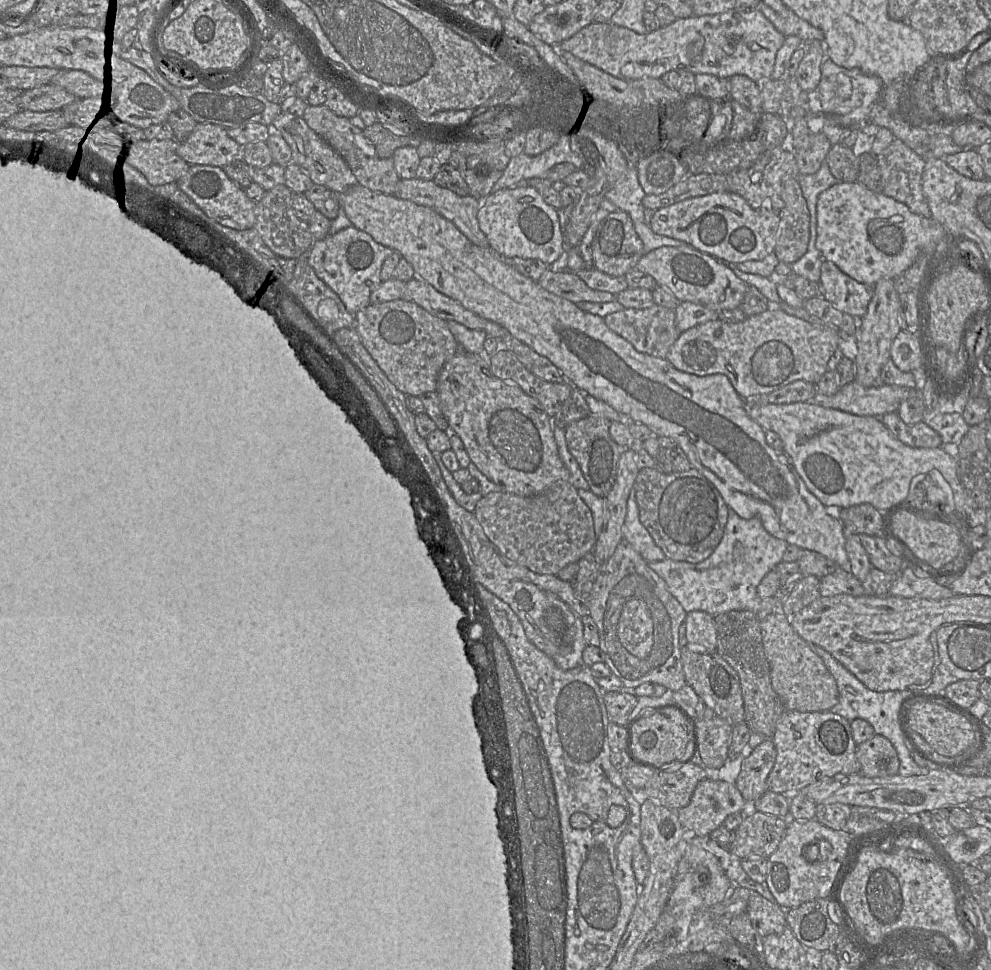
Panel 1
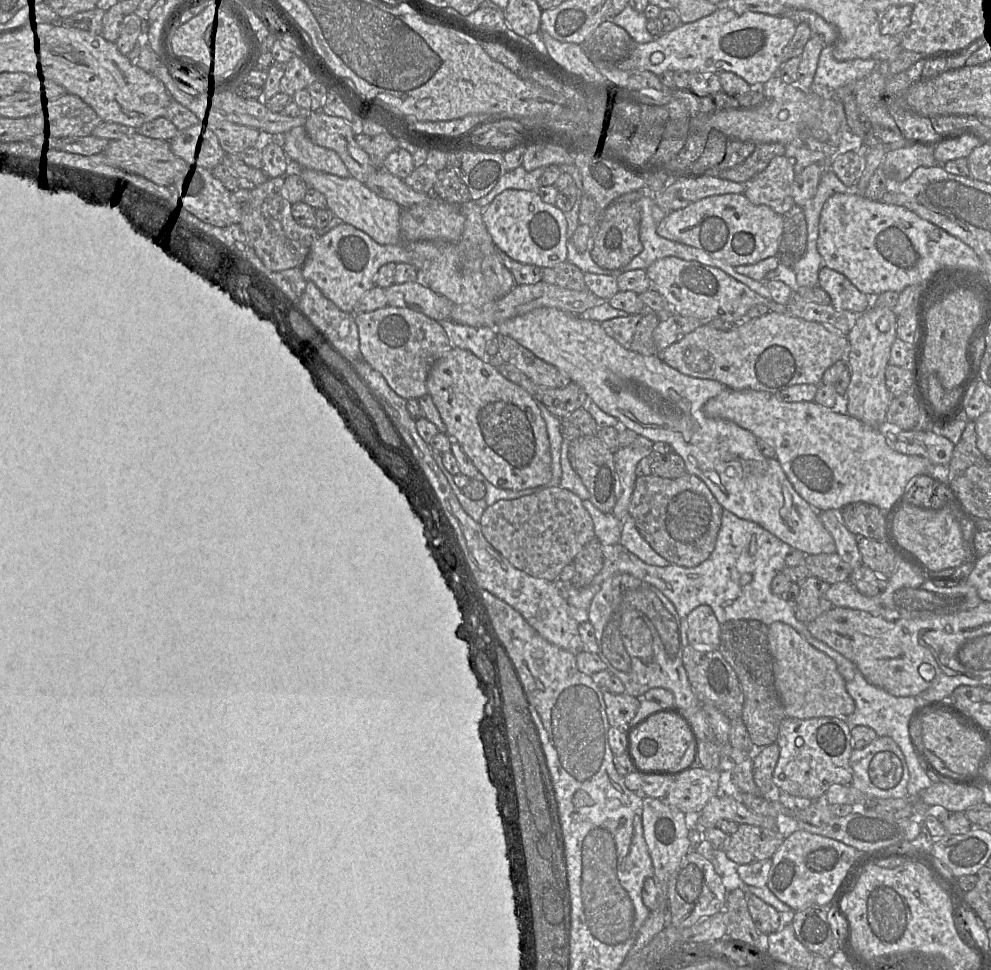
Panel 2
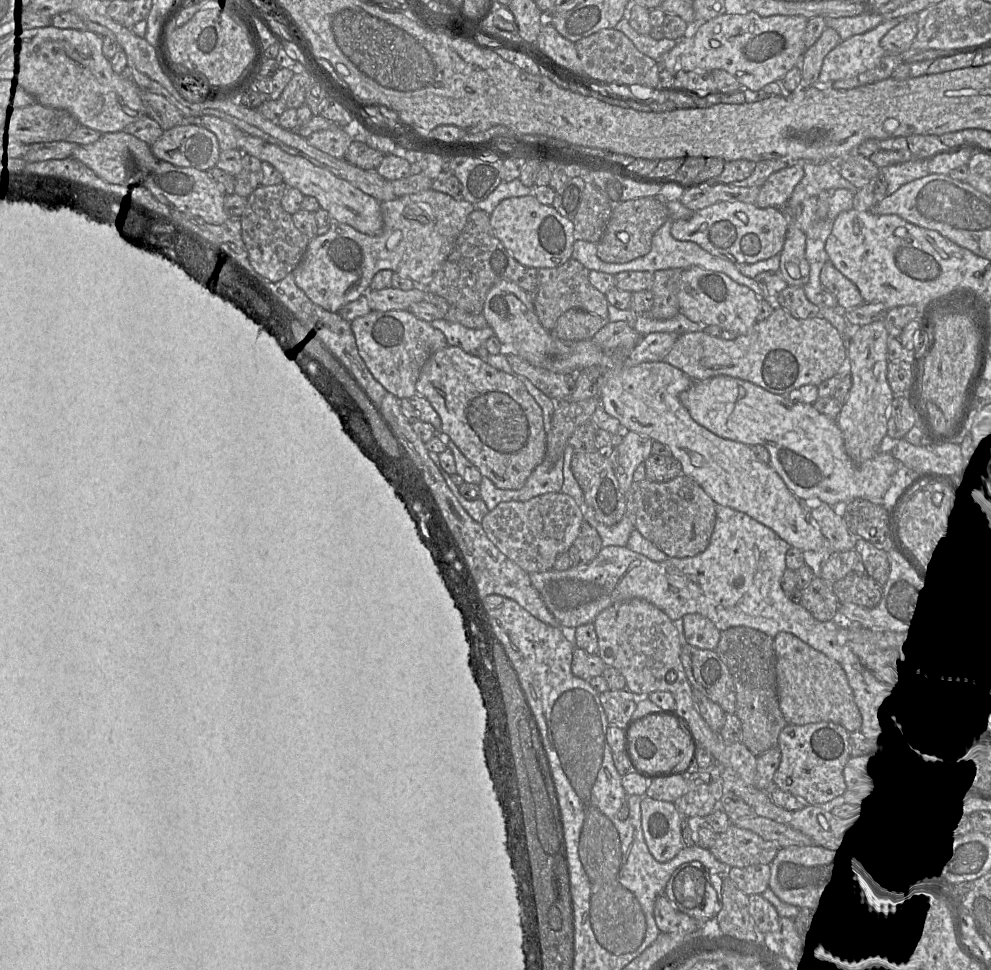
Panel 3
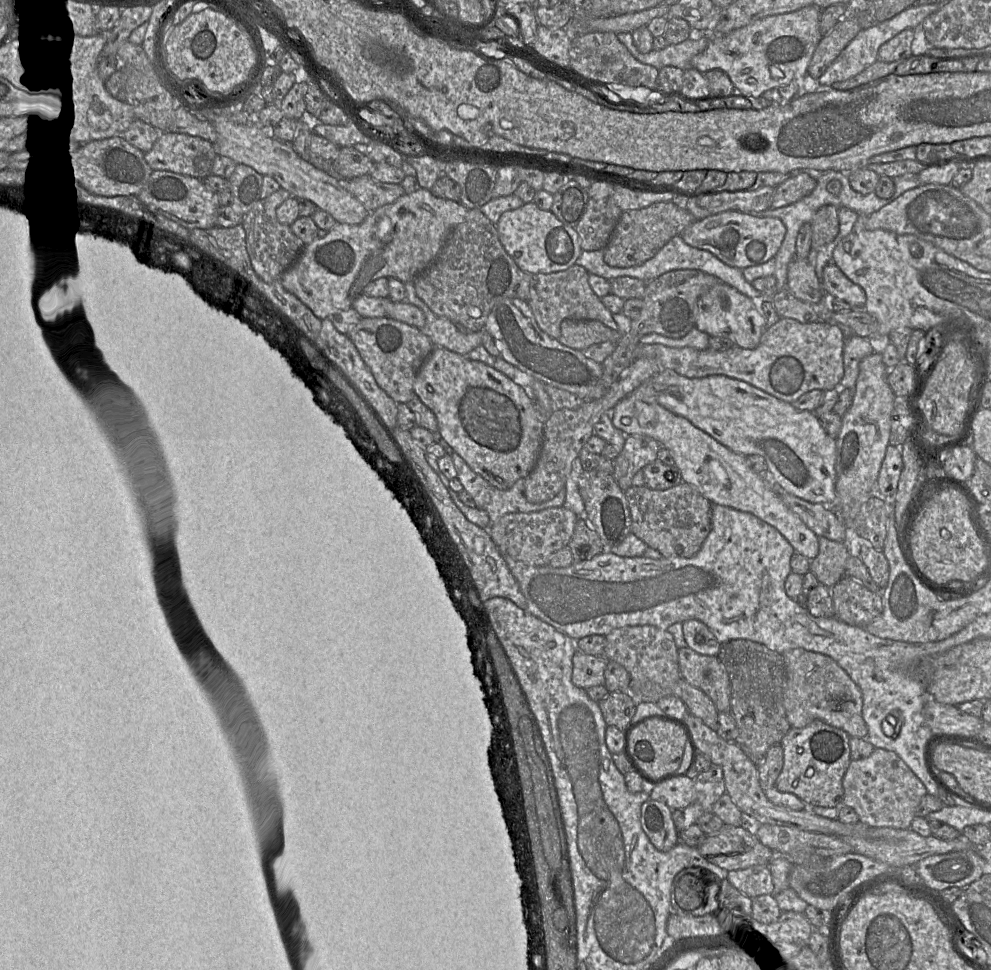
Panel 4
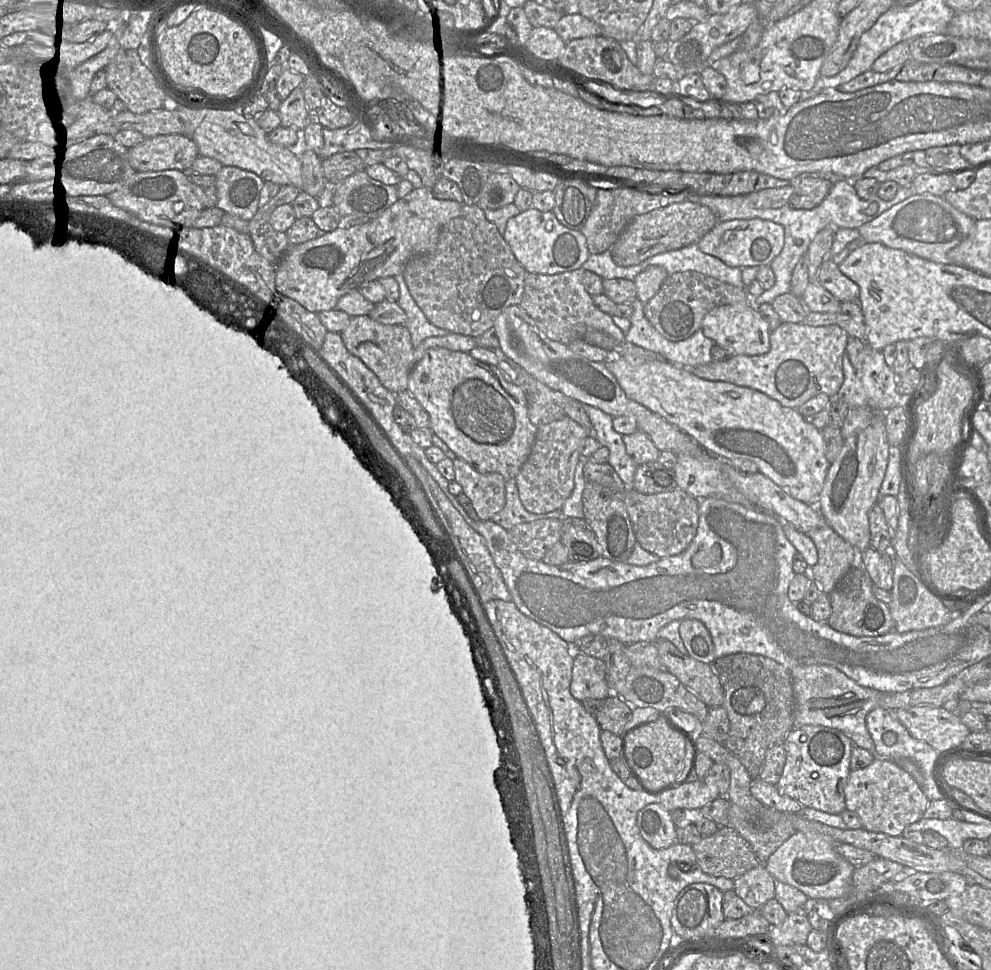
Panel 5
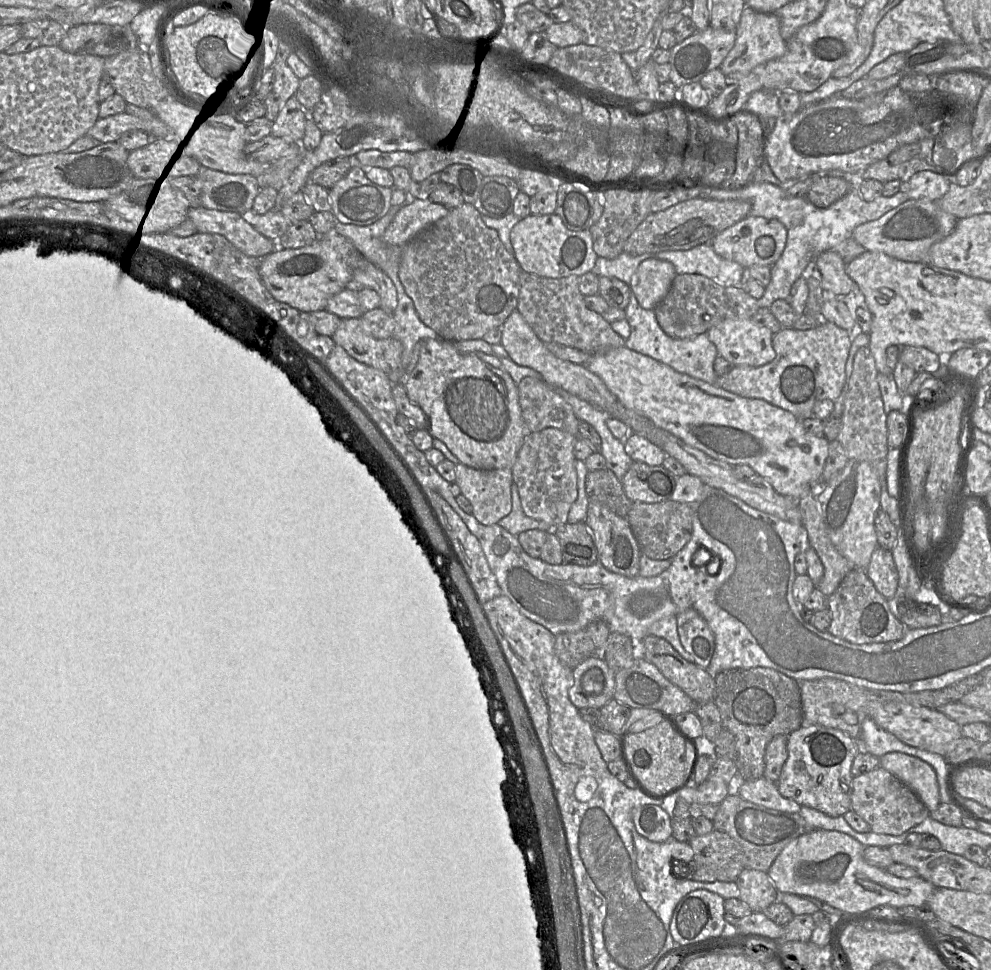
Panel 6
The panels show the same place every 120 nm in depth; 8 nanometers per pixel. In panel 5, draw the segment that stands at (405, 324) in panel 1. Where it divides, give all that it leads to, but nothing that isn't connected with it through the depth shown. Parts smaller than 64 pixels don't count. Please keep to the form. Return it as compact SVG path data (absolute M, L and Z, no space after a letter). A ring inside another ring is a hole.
M370 316L351 317L348 326L339 333L348 351L358 357L393 393L407 391L409 375L416 364L411 334L403 325L384 325Z

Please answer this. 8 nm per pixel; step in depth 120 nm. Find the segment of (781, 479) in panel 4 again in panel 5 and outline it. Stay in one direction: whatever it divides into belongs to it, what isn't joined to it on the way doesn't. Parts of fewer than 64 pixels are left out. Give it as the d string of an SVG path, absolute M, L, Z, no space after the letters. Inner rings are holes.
M610 353L605 366L614 375L629 399L679 428L710 454L723 461L752 461L757 465L760 473L770 478L794 499L811 505L817 504L830 463L825 455L822 432L808 423L797 409L784 407L778 401L751 388L699 378L688 368L682 368L664 359L631 364L624 358Z

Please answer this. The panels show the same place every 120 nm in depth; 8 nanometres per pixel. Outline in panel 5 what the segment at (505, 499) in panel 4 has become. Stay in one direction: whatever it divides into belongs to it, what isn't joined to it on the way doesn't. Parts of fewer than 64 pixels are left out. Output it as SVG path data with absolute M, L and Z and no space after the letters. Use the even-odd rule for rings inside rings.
M515 478L508 479L505 482L506 502L503 509L495 514L492 521L502 526L507 531L513 526L525 522L532 522L545 518L556 518L561 521L566 518L563 516L561 509L544 514L534 514L527 511L519 498L518 489Z

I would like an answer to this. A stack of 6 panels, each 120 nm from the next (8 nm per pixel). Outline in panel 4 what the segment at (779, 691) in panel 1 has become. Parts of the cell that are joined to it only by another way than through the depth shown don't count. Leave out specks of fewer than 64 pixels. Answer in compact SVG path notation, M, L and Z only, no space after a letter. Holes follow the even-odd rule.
M802 648L782 655L785 663L784 708L791 727L802 728L821 720L844 730L850 737L867 737L868 728L862 716L862 692L834 659Z

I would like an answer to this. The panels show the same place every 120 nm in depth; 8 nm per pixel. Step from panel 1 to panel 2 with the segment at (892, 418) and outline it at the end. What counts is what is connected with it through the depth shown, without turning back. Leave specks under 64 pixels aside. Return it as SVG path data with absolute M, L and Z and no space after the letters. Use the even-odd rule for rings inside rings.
M885 422L883 431L897 452L925 457L935 465L949 466L956 445L935 430L905 431Z

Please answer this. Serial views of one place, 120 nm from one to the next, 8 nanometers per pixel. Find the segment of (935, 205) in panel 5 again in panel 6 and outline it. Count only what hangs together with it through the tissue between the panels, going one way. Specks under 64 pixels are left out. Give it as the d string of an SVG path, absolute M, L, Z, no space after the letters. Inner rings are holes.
M909 199L879 219L857 226L852 238L867 251L882 252L906 262L926 262L930 247L954 230L957 219L944 212L937 202Z

